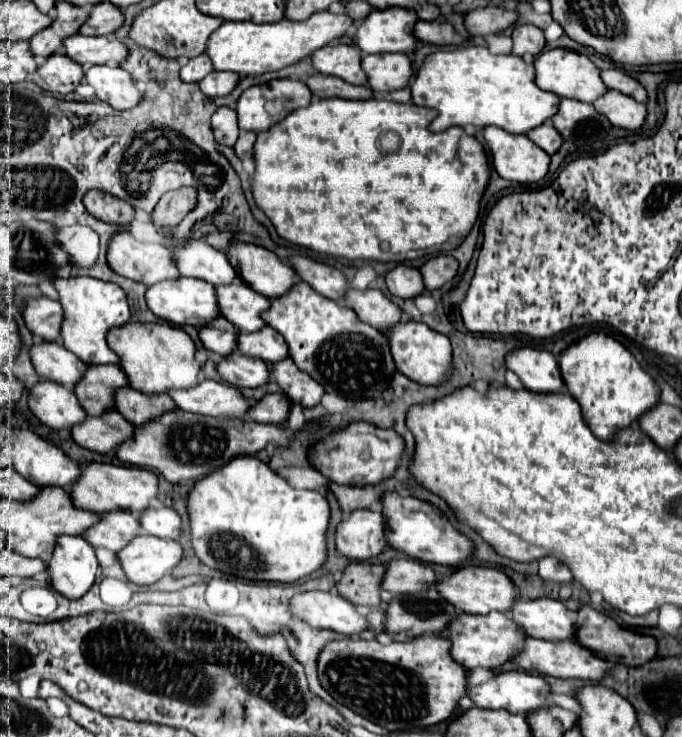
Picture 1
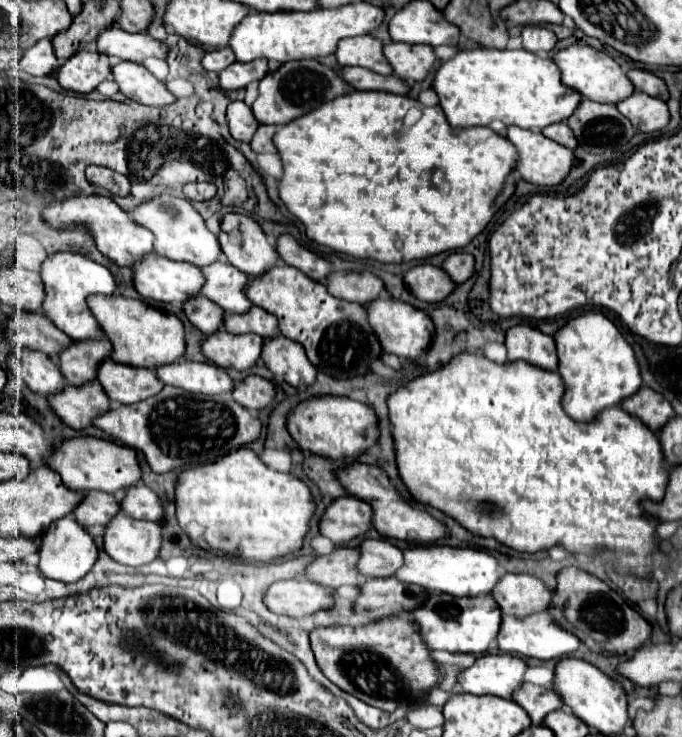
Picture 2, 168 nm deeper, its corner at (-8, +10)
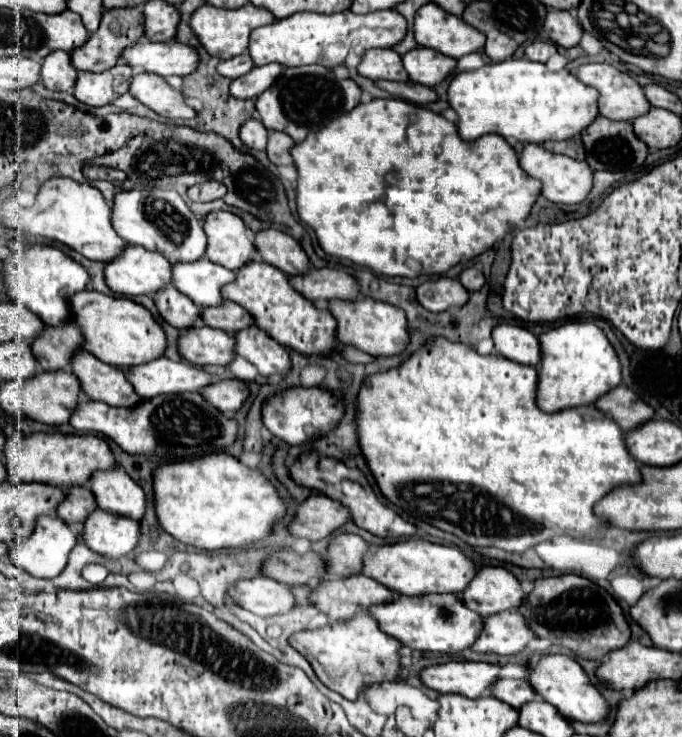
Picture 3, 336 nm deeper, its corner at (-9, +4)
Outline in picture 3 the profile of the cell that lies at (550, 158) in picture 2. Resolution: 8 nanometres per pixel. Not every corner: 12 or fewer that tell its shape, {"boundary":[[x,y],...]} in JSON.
{"boundary":[[539,144],[519,162],[555,204],[581,204],[593,188],[585,160]]}

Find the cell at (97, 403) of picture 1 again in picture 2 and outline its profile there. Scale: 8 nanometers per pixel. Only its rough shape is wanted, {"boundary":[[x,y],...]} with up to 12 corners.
{"boundary":[[108,340],[74,342],[58,358],[70,386],[84,386],[110,358]]}

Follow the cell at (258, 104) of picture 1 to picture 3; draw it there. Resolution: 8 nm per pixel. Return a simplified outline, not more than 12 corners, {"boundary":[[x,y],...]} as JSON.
{"boundary":[[323,66],[287,68],[257,98],[267,130],[303,142],[361,88]]}

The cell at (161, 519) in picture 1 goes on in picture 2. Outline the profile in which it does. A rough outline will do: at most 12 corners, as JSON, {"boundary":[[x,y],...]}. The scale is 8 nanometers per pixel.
{"boundary":[[144,484],[126,490],[122,510],[162,524],[162,500]]}

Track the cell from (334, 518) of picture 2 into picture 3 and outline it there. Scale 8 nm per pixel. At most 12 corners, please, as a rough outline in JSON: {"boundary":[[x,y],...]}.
{"boundary":[[313,492],[287,530],[315,542],[347,520],[341,502]]}

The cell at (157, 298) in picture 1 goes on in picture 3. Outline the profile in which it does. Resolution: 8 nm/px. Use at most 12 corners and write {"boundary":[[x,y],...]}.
{"boundary":[[127,244],[105,264],[117,294],[153,296],[171,284],[159,252]]}

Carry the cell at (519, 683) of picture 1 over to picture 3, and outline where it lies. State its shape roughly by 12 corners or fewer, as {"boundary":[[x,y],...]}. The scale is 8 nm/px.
{"boundary":[[445,662],[419,678],[439,694],[479,698],[499,678],[499,666]]}

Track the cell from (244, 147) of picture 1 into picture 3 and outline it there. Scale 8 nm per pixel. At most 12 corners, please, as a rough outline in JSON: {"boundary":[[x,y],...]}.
{"boundary":[[271,132],[267,154],[277,166],[293,164],[295,146],[285,132]]}

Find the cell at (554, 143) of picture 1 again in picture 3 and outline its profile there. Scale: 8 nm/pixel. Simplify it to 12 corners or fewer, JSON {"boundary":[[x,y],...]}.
{"boundary":[[579,136],[563,142],[545,142],[545,150],[585,160],[585,148]]}

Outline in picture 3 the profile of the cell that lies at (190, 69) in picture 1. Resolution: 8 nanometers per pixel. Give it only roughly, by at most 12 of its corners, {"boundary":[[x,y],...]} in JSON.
{"boundary":[[249,54],[223,60],[219,74],[239,78],[253,70]]}

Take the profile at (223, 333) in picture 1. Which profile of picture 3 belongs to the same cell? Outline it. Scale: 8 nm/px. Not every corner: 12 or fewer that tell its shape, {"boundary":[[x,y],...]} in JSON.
{"boundary":[[173,286],[155,294],[161,318],[179,330],[201,318],[201,308]]}

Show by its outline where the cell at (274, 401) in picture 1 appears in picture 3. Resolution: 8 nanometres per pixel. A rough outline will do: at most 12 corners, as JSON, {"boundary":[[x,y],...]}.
{"boundary":[[235,378],[213,382],[201,392],[221,412],[239,410],[247,386]]}

